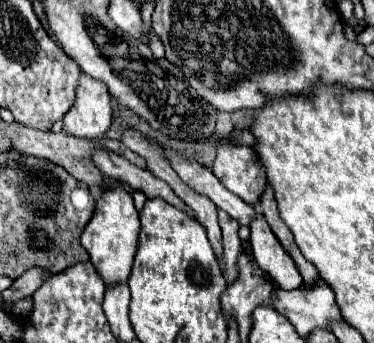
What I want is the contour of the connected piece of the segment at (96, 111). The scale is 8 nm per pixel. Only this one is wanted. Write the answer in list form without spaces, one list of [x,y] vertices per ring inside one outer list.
[[[85,74],[79,78],[77,100],[63,120],[67,134],[77,138],[101,140],[107,136],[113,122],[111,96],[99,80],[93,80]]]

